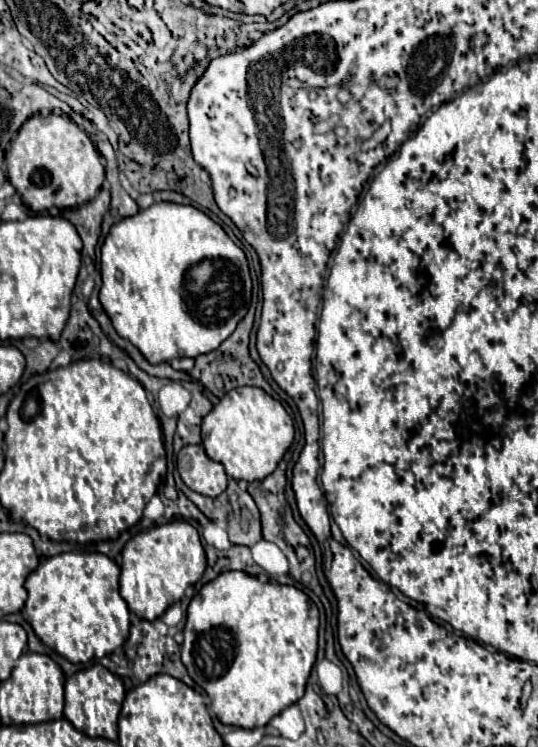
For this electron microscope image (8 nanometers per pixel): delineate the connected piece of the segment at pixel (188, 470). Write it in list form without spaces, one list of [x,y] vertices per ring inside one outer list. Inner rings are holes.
[[[183,446],[177,456],[177,470],[181,474],[181,480],[193,492],[209,498],[219,496],[229,484],[225,468],[213,462],[205,454],[203,446]]]

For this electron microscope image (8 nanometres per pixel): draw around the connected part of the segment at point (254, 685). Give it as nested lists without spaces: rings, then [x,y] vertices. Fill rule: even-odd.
[[[229,570],[229,572],[221,572],[215,580],[207,582],[199,594],[191,600],[189,608],[187,608],[187,620],[185,620],[185,640],[181,644],[181,660],[187,666],[189,676],[207,692],[209,702],[213,712],[217,714],[217,718],[223,724],[231,724],[231,726],[241,726],[241,728],[263,728],[273,716],[277,716],[281,710],[285,710],[287,706],[295,704],[303,692],[305,692],[305,684],[309,680],[311,668],[315,664],[317,658],[317,630],[319,630],[319,610],[313,604],[313,600],[299,588],[295,586],[287,586],[287,584],[277,584],[277,582],[261,582],[257,576],[245,574],[241,570]]]

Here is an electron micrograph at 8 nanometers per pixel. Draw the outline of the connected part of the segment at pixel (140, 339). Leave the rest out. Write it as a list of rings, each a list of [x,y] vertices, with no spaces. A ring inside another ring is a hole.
[[[155,202],[153,206],[139,210],[135,216],[123,218],[121,222],[111,226],[111,230],[101,246],[101,280],[103,280],[103,284],[99,290],[99,302],[101,302],[103,310],[107,312],[107,316],[111,318],[117,334],[131,340],[151,364],[169,362],[171,358],[181,358],[181,356],[195,358],[197,354],[205,354],[209,350],[215,350],[235,330],[237,322],[247,314],[247,308],[249,308],[247,302],[251,298],[251,276],[249,276],[249,266],[247,266],[247,258],[245,258],[243,250],[207,214],[203,214],[195,206],[183,206],[183,204],[175,204],[175,202]],[[117,270],[121,272],[119,280],[115,276]]]

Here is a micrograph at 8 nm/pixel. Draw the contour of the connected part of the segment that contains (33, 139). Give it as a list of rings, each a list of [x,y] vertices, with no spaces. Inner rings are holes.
[[[35,114],[21,126],[7,152],[7,176],[21,194],[23,204],[33,212],[41,212],[51,206],[71,208],[89,202],[105,180],[105,168],[91,136],[73,120],[55,114]]]

